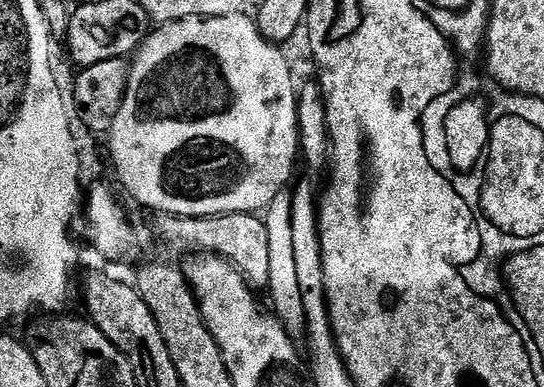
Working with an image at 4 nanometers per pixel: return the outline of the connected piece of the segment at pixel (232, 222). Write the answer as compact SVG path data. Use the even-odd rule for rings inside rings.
M226 212L222 216L204 216L201 218L170 218L165 221L162 232L174 244L182 248L194 248L190 250L201 250L206 254L220 256L229 260L235 268L241 272L246 283L255 290L262 290L267 287L268 278L268 231L265 229L265 222L261 215L253 212Z

